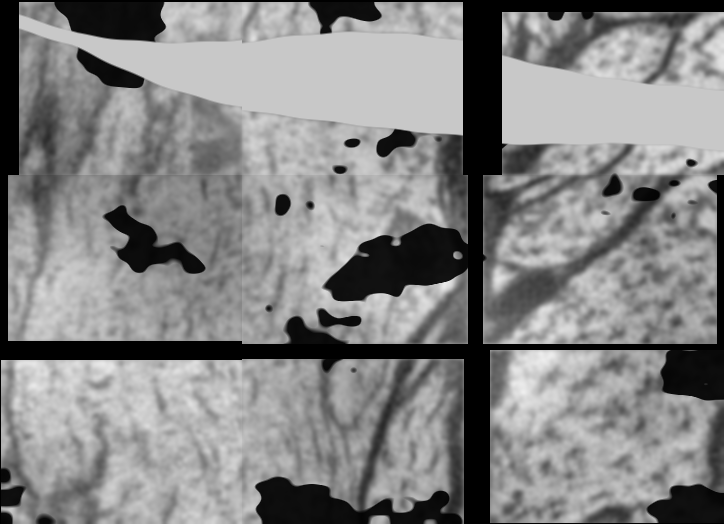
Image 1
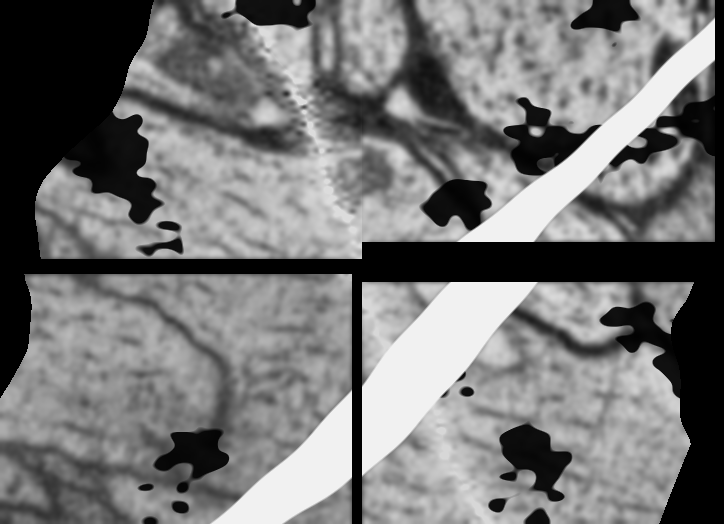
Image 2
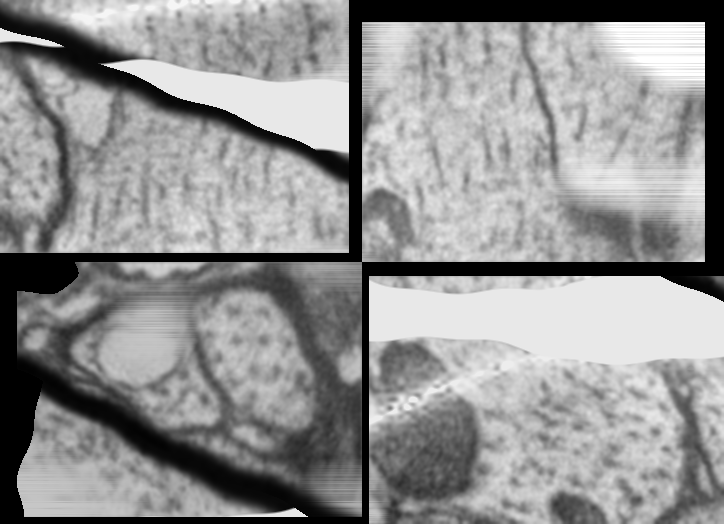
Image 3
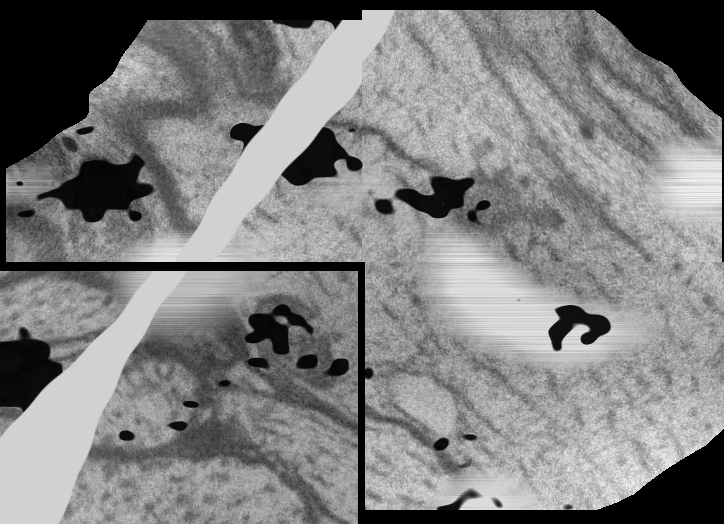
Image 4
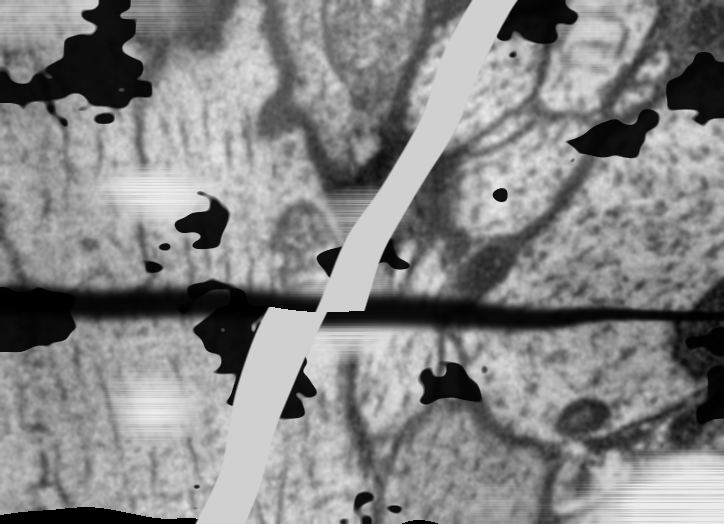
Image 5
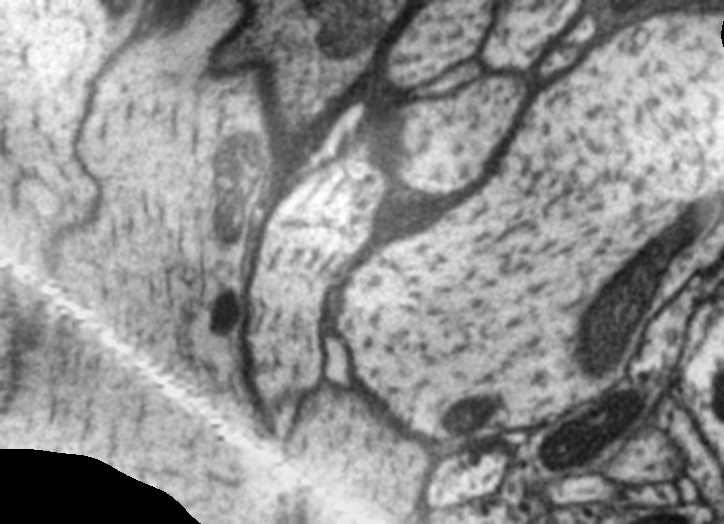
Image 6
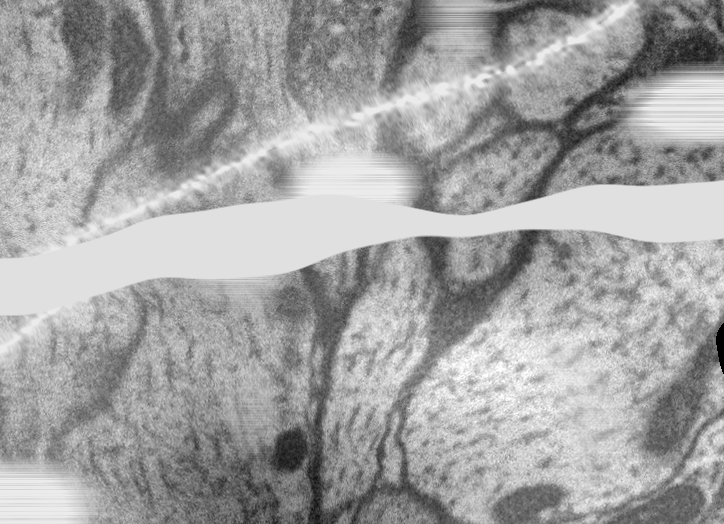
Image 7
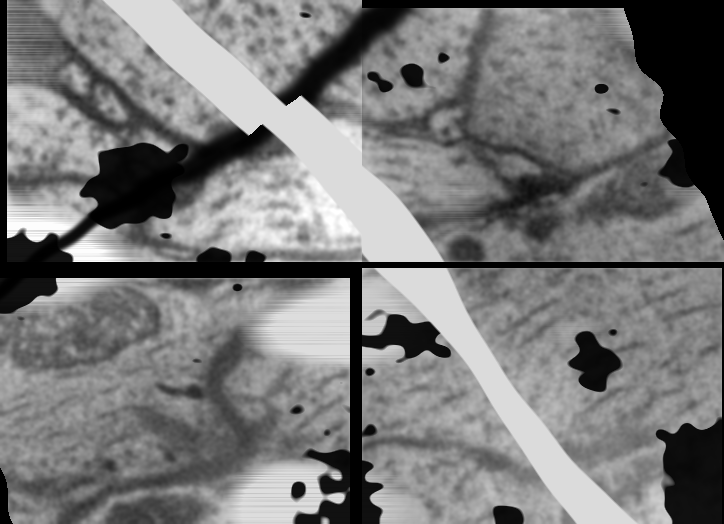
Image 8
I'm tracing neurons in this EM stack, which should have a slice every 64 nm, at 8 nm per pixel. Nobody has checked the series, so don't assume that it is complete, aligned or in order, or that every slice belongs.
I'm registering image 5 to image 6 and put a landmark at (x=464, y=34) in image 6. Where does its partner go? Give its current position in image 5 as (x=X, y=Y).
(x=519, y=75)

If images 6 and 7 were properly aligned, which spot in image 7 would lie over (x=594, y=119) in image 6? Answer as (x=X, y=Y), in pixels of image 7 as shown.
(x=637, y=167)

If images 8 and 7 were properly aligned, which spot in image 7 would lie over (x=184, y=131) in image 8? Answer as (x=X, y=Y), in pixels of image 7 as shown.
(x=553, y=180)

